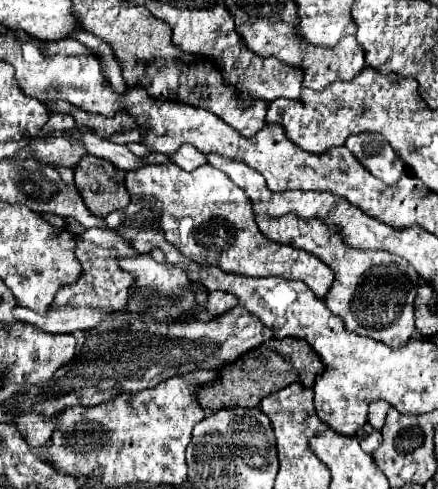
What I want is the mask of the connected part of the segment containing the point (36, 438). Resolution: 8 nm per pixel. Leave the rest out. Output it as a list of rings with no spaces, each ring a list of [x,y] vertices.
[[[27,413],[17,417],[17,427],[23,433],[25,441],[33,449],[41,449],[49,445],[53,431],[57,429],[57,417],[45,419],[41,413]]]

